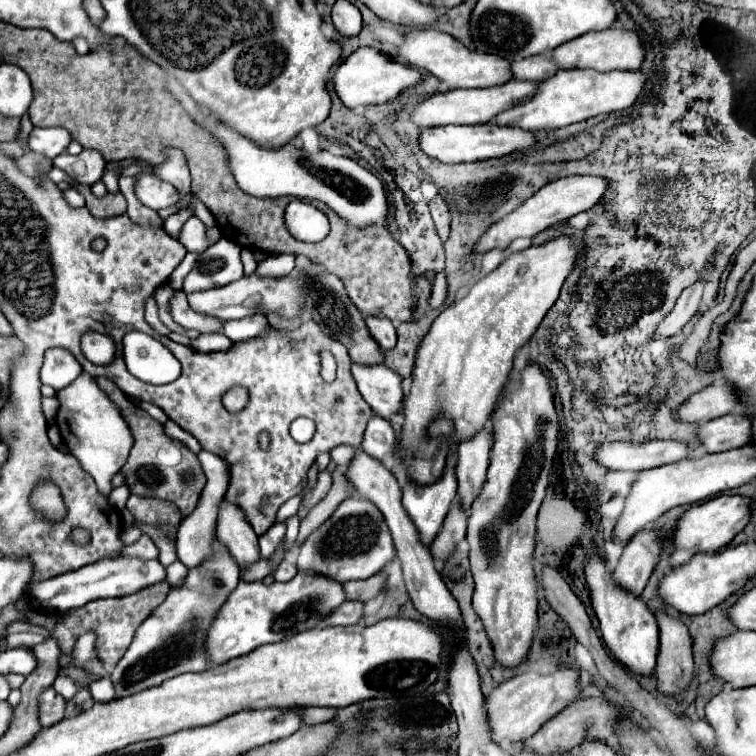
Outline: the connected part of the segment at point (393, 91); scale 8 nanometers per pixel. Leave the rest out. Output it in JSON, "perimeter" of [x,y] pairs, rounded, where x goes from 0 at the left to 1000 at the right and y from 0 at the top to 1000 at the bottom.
{"perimeter":[[[475,63],[456,82],[451,82],[440,98],[440,116],[459,143],[507,138],[528,127],[533,119],[554,111],[560,106],[557,95],[517,79],[515,74],[499,69],[496,63]]]}

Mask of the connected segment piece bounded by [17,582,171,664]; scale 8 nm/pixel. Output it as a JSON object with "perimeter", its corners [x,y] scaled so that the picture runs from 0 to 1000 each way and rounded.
{"perimeter":[[[210,770],[205,775],[189,778],[189,780],[171,786],[171,788],[163,788],[163,791],[126,794],[126,796],[118,796],[115,802],[86,807],[86,810],[44,810],[36,788],[28,788],[28,794],[22,796],[22,807],[33,815],[36,823],[62,831],[67,844],[75,847],[83,865],[97,862],[97,854],[99,854],[99,849],[107,839],[126,836],[128,839],[128,868],[131,868],[131,873],[139,876],[139,878],[155,878],[163,870],[163,865],[168,862],[181,828],[221,791],[224,780],[226,780],[226,775],[221,770]]]}

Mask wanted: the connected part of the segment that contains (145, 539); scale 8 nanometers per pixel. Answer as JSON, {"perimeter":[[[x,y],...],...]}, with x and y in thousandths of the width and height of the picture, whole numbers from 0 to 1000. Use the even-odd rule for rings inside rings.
{"perimeter":[[[188,706],[185,713],[172,722],[165,722],[165,728],[160,730],[163,735],[184,735],[184,738],[208,738],[210,728],[205,730],[205,720],[196,708]]]}

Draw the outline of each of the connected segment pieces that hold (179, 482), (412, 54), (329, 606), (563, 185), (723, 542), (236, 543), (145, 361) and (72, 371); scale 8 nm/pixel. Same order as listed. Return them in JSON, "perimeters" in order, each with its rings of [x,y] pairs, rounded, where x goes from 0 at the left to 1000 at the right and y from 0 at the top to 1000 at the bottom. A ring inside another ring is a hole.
{"perimeters":[[[[128,500],[131,511],[144,521],[144,526],[160,540],[160,548],[163,553],[168,556],[173,571],[176,571],[176,579],[179,579],[179,587],[173,593],[173,601],[171,601],[171,608],[168,614],[160,619],[160,627],[165,630],[165,640],[171,643],[173,653],[181,653],[181,656],[200,656],[200,659],[216,659],[216,661],[224,661],[229,667],[234,667],[234,672],[242,677],[242,683],[250,683],[258,669],[261,669],[261,659],[263,659],[263,651],[269,648],[271,643],[271,627],[263,616],[263,608],[261,603],[245,590],[237,585],[237,611],[229,611],[229,608],[216,608],[216,598],[229,593],[231,595],[231,587],[234,582],[224,579],[218,571],[216,571],[216,563],[200,553],[189,540],[184,540],[181,534],[171,532],[168,521],[160,519],[144,500]],[[247,622],[255,622],[255,632],[247,635],[245,632],[245,624]]],[[[544,40],[533,48],[533,58],[528,61],[525,71],[544,87],[560,90],[583,108],[589,108],[594,116],[649,116],[660,114],[665,108],[673,108],[676,93],[673,79],[660,77],[655,71],[636,71],[618,66],[607,53],[599,48],[581,42],[581,40]]],[[[396,757],[385,770],[361,770],[356,775],[348,770],[319,767],[292,807],[287,807],[287,817],[279,823],[276,839],[271,839],[271,860],[276,865],[276,876],[279,881],[287,881],[313,868],[329,865],[329,860],[337,860],[340,854],[372,849],[390,841],[393,836],[425,828],[427,817],[454,794],[454,772],[411,757]]],[[[750,233],[750,235],[739,235],[734,241],[726,241],[724,246],[718,246],[710,257],[705,257],[700,265],[694,265],[687,275],[681,275],[679,280],[673,280],[668,288],[663,288],[660,294],[655,294],[628,323],[626,331],[631,333],[647,333],[652,328],[671,328],[681,315],[694,312],[694,315],[705,315],[708,310],[718,307],[726,299],[737,299],[739,294],[779,278],[782,272],[787,272],[792,267],[792,262],[798,259],[803,249],[803,238],[792,235],[792,233]]],[[[951,656],[930,667],[914,669],[898,688],[890,704],[893,728],[919,728],[919,730],[948,730],[959,725],[991,690],[991,661],[983,656]]],[[[290,664],[290,683],[287,683],[287,712],[303,722],[303,730],[321,751],[337,741],[343,741],[343,720],[340,706],[329,696],[329,688],[308,664]]],[[[171,439],[163,447],[163,474],[171,492],[197,508],[224,508],[239,495],[234,474],[192,439]]],[[[67,460],[60,466],[60,479],[54,487],[54,505],[81,516],[91,511],[110,492],[107,481],[86,460]]]]}

